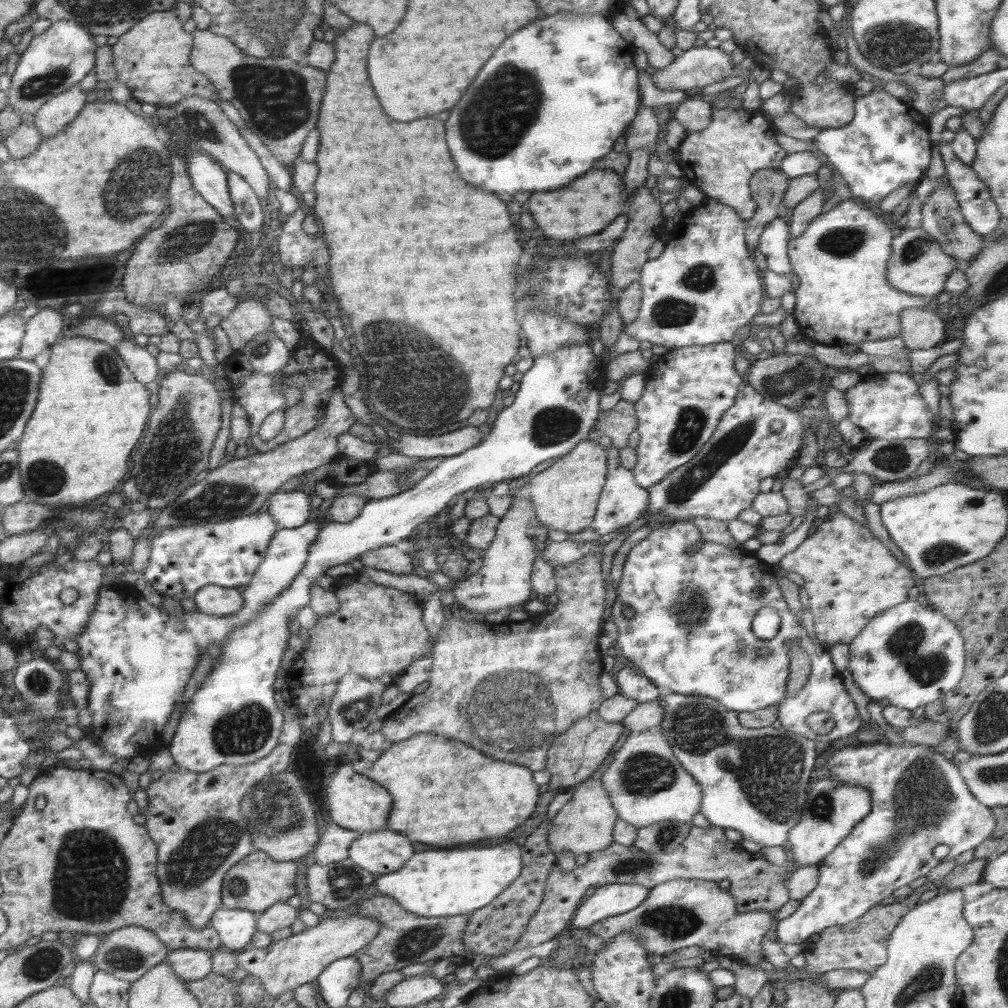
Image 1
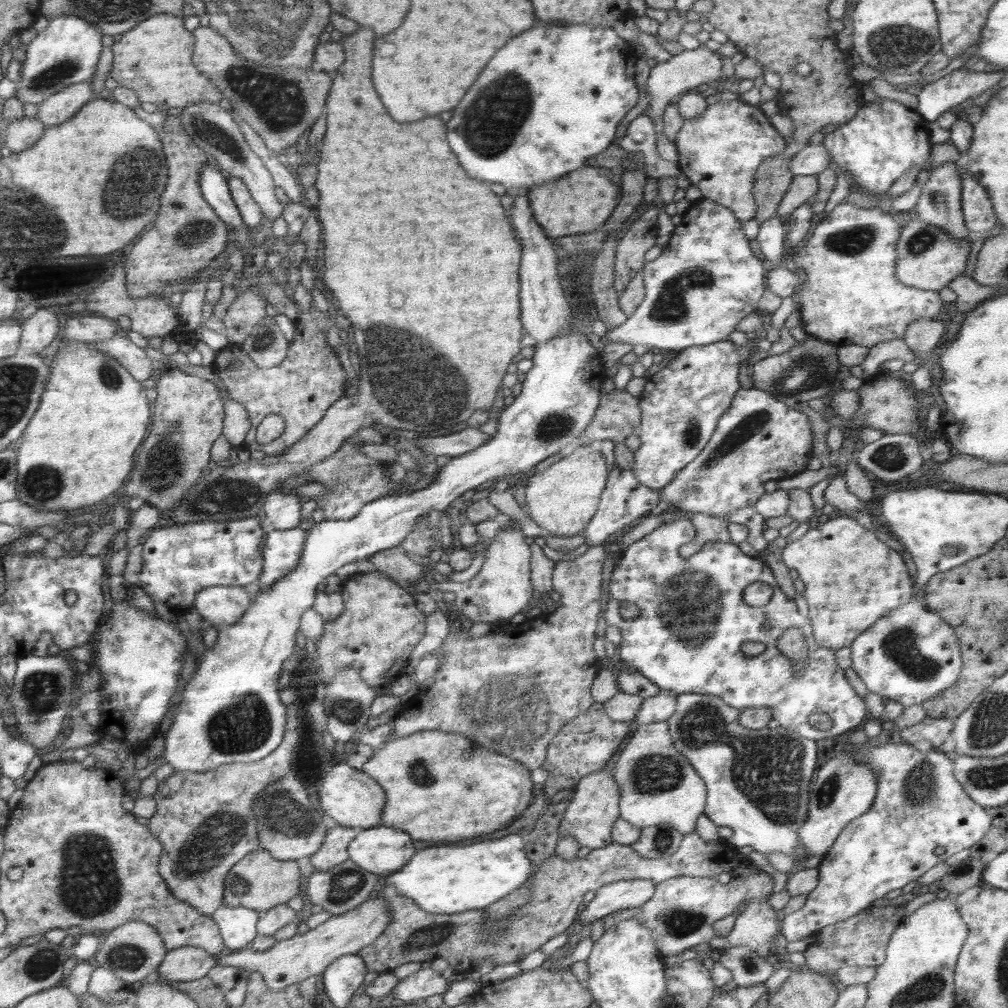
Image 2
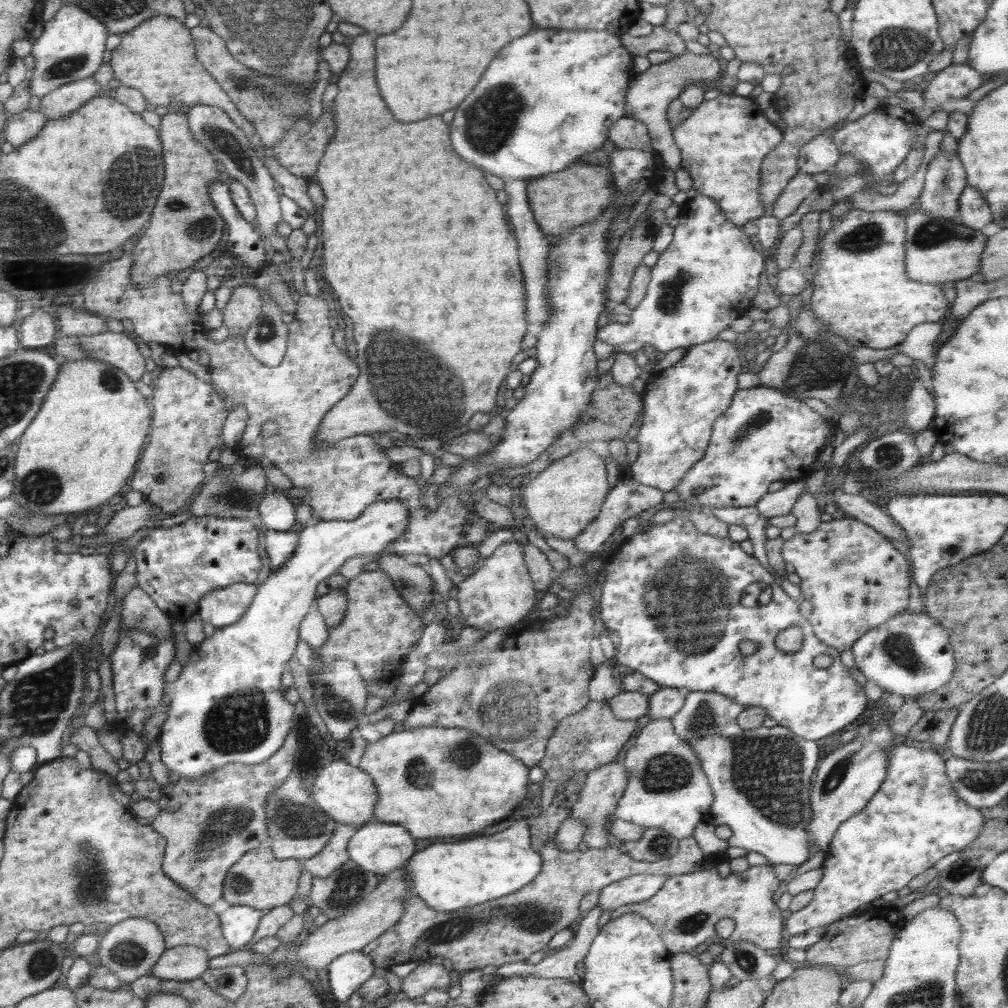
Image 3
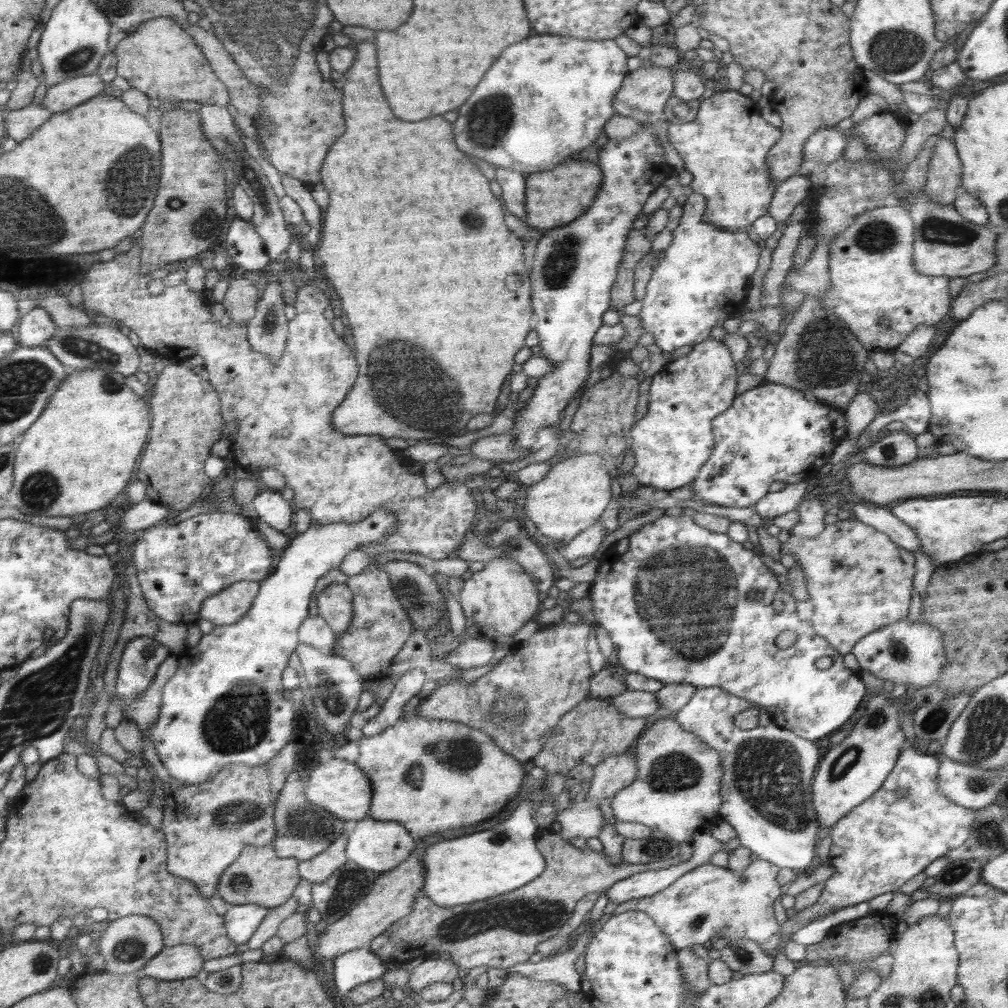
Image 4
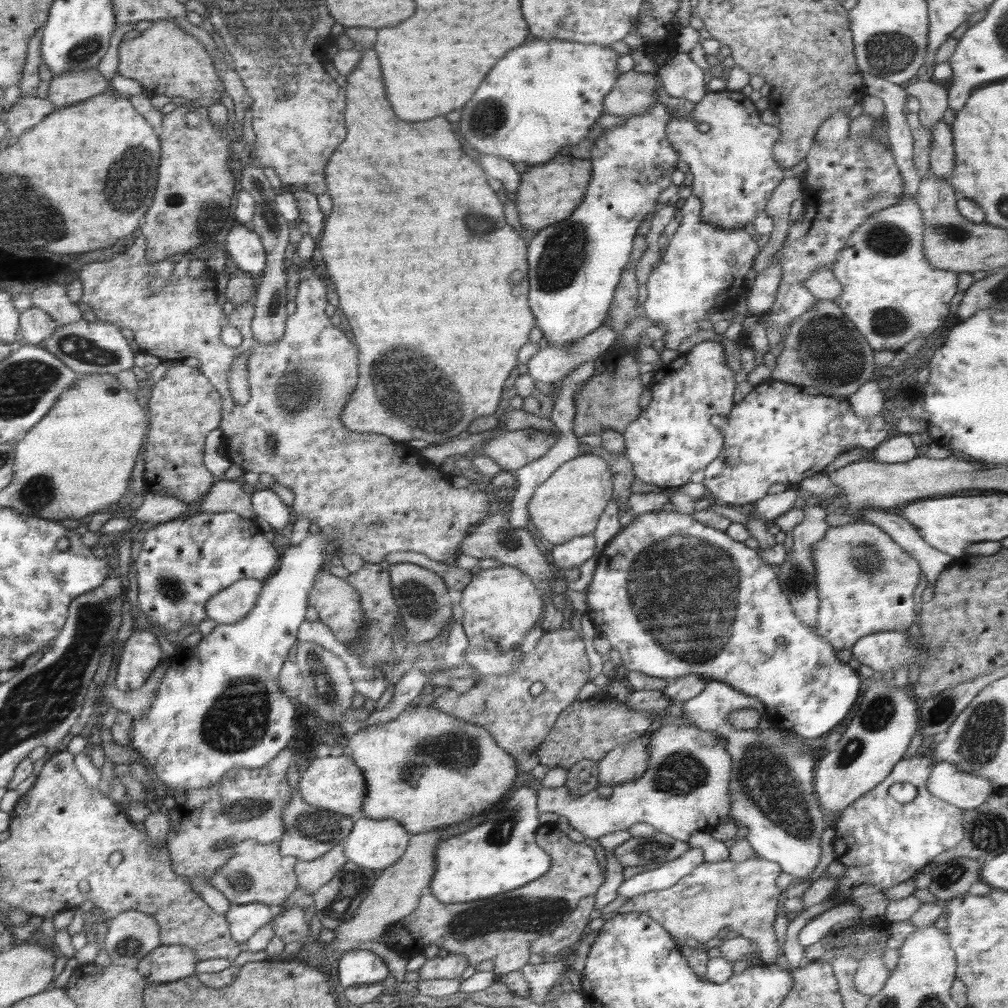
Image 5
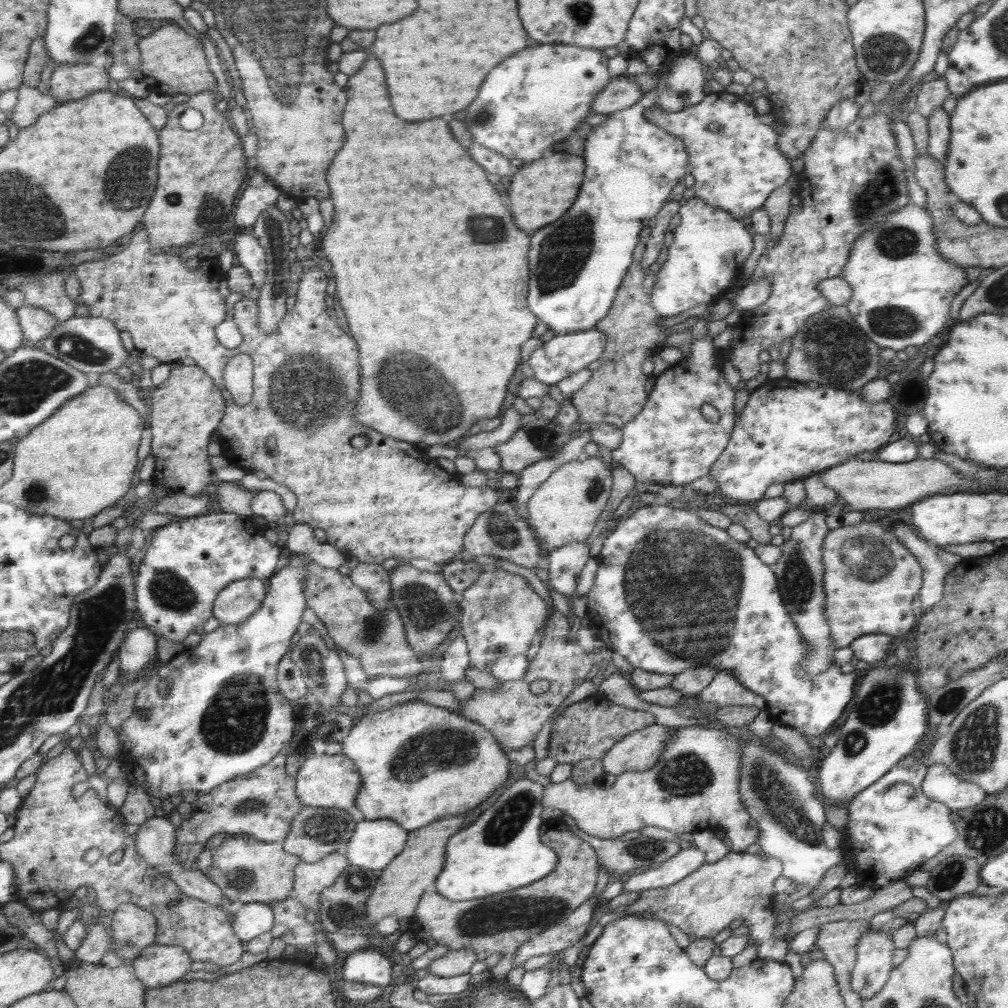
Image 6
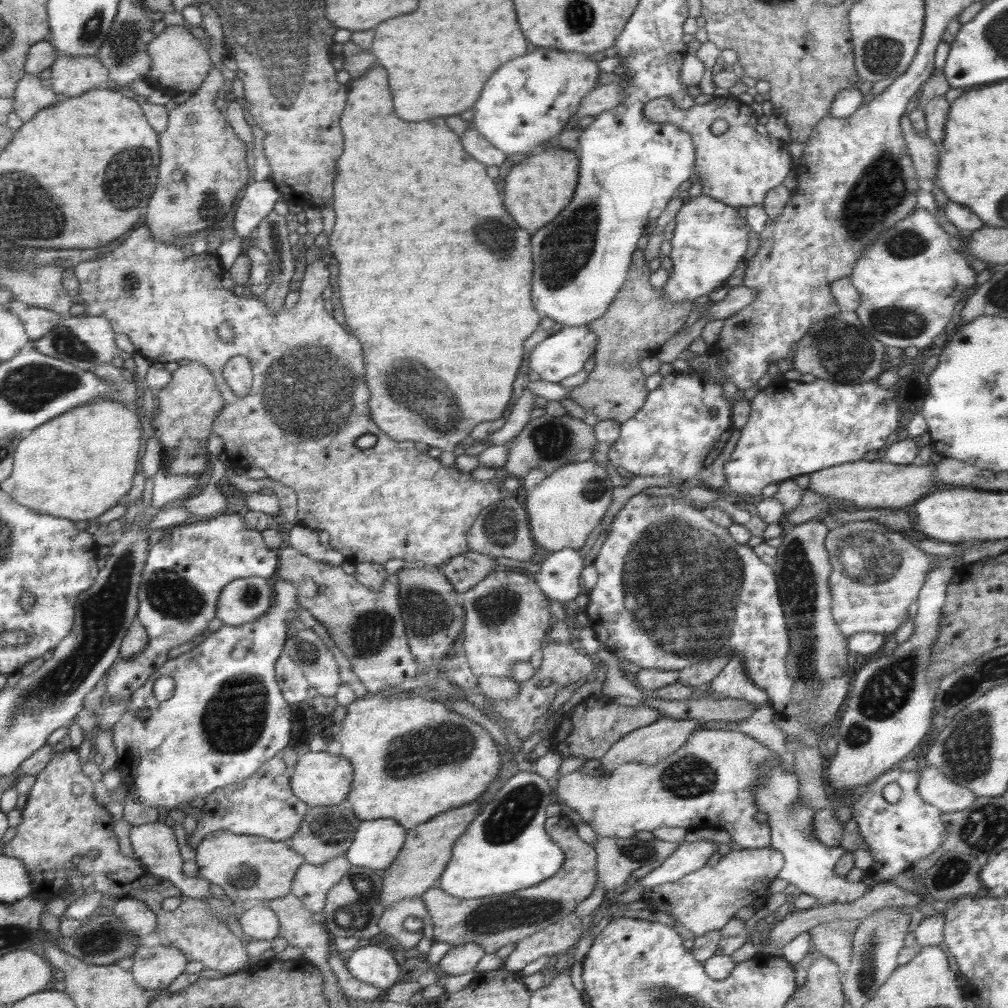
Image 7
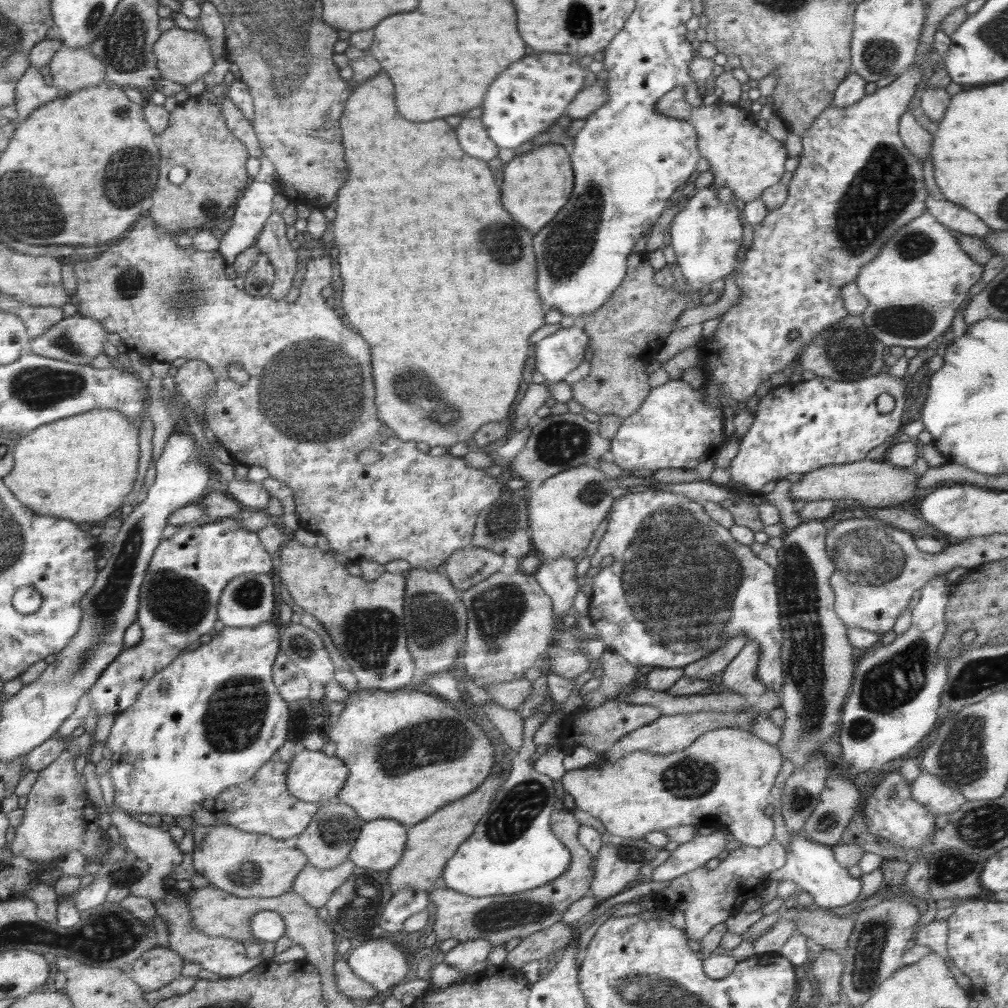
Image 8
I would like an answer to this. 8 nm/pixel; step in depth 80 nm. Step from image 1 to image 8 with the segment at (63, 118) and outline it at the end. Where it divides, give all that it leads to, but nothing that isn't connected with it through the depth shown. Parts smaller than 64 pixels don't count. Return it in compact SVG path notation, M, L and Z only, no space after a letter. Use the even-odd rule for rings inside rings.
M62 46L49 62L53 85L63 93L77 93L79 90L104 83L104 63L88 48Z

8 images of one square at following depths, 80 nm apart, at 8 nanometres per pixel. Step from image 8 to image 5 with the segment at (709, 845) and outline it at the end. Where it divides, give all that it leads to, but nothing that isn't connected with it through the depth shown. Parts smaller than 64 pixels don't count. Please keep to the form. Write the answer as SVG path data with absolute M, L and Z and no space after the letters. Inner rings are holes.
M691 847L671 862L624 879L617 888L617 896L638 897L653 891L675 886L682 877L691 874L697 866L705 863L702 848Z

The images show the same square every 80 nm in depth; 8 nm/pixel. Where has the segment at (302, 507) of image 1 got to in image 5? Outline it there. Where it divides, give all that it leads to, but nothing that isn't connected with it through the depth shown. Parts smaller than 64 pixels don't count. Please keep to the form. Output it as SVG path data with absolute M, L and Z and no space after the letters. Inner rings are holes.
M260 486L260 489L251 496L251 506L256 519L265 519L270 526L280 529L283 534L291 525L290 507L270 488Z

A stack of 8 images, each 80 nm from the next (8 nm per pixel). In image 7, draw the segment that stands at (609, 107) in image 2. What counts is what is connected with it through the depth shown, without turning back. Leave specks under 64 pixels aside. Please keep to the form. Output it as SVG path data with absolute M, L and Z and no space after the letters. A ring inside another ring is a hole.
M536 48L530 54L524 54L522 58L514 58L514 62L506 62L506 66L502 66L502 70L498 70L498 74L494 74L494 78L490 82L486 82L486 90L482 90L482 98L478 98L478 106L474 106L474 114L472 114L472 119L469 122L471 126L475 126L475 129L499 151L505 152L507 155L524 154L524 158L526 158L526 156L536 153L537 146L542 146L547 140L556 138L565 129L567 123L572 118L576 118L575 112L579 110L583 98L591 90L602 86L602 74L606 74L606 70L602 70L602 62L592 60L590 55L555 48Z

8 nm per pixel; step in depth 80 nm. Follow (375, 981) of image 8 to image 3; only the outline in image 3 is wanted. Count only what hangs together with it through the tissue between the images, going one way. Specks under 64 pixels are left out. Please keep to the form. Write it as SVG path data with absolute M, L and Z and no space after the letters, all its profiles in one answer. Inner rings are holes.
M361 951L341 955L327 969L330 990L334 998L345 1005L349 997L376 972L373 959Z

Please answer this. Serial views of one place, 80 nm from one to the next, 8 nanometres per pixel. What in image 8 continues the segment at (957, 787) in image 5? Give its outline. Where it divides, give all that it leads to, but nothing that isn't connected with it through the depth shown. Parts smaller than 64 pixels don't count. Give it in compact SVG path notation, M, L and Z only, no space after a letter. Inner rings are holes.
M922 772L910 785L910 794L935 816L956 812L967 801L966 797L958 794L958 790L926 772Z

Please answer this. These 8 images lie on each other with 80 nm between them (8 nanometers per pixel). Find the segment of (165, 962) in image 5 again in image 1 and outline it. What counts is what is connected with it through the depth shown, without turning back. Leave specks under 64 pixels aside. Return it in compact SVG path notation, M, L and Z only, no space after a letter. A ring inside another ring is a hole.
M176 949L166 956L173 971L184 981L200 980L213 972L213 953L204 949Z

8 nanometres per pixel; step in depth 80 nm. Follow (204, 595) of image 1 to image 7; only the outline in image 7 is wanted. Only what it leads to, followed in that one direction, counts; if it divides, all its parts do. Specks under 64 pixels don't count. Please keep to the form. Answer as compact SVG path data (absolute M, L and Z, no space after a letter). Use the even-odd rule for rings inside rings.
M250 576L237 579L238 582L230 582L230 586L226 585L226 594L222 594L222 598L218 599L218 618L229 627L251 623L265 615L273 604L267 578Z

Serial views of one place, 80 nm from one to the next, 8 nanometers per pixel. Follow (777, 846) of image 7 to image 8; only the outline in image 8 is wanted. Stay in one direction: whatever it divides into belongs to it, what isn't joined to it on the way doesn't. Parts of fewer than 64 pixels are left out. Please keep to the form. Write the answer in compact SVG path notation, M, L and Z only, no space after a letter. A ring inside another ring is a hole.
M791 830L790 846L788 846L789 862L778 870L773 870L768 877L771 880L790 880L795 882L800 890L807 892L814 898L815 908L834 908L846 904L854 904L860 889L862 881L860 878L854 878L849 875L849 869L842 868L834 859L832 846L810 842L804 835L803 830Z

